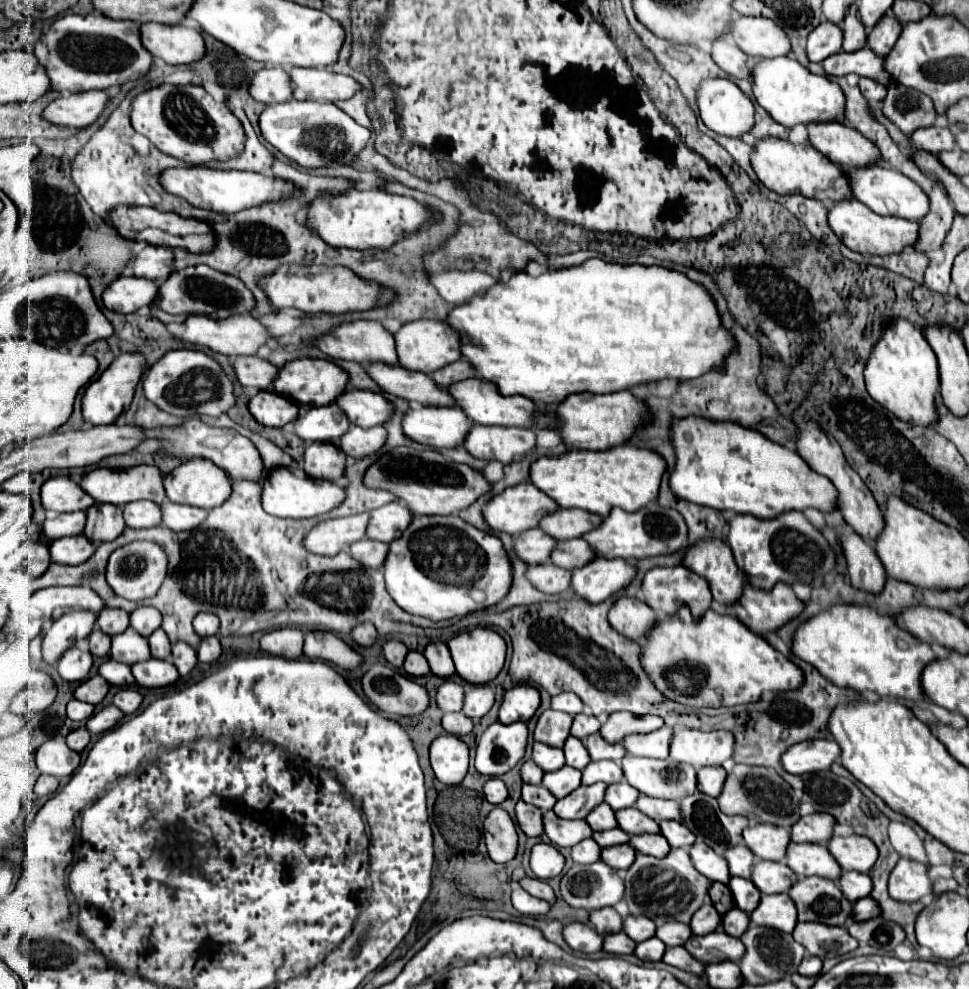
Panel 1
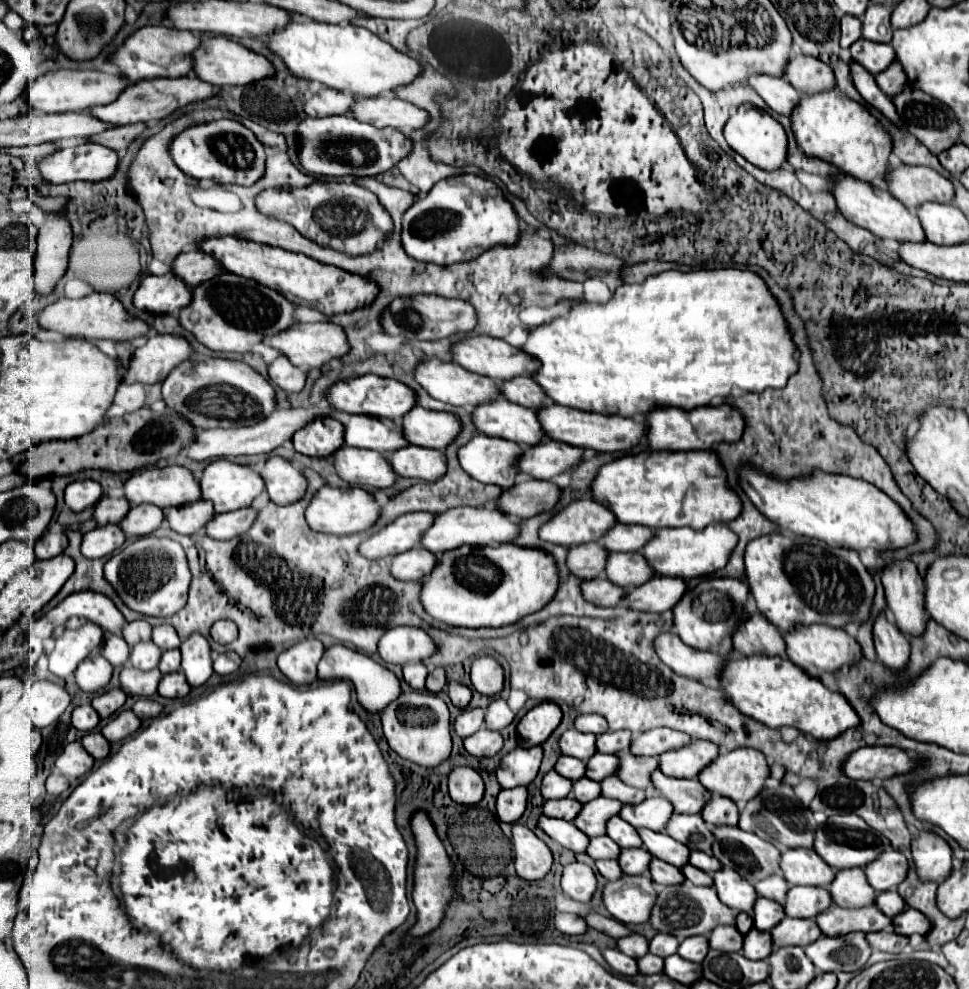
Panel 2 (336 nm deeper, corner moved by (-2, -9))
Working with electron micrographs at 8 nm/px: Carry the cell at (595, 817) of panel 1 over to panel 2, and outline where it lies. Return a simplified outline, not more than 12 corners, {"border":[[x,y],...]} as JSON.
{"border":[[613,816],[607,836],[621,848],[641,846],[637,830]]}

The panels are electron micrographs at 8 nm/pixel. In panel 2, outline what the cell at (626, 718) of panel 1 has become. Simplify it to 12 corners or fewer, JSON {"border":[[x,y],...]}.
{"border":[[653,728],[633,738],[635,756],[659,756],[689,744],[671,728]]}

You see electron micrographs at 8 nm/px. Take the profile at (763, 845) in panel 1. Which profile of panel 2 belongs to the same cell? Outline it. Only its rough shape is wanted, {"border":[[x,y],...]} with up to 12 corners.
{"border":[[809,848],[781,854],[791,884],[829,886],[835,872]]}

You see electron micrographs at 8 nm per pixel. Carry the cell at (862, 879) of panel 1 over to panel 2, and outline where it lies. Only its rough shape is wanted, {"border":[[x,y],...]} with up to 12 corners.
{"border":[[895,890],[879,892],[875,906],[889,918],[897,916],[905,902]]}

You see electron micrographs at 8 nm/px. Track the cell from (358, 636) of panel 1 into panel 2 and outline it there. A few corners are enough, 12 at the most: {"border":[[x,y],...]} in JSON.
{"border":[[395,626],[377,652],[403,666],[431,656],[435,644],[421,628]]}

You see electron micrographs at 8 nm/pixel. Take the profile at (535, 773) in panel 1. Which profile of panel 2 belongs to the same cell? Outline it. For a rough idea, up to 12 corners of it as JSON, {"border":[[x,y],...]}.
{"border":[[549,770],[541,782],[541,794],[565,798],[571,794],[571,780]]}

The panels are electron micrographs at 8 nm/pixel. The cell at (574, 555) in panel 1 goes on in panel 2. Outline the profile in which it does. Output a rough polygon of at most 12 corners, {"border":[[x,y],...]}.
{"border":[[611,552],[605,574],[621,588],[655,576],[639,552]]}

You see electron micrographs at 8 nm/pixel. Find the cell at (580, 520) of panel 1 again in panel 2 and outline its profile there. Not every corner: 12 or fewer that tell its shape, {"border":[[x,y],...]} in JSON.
{"border":[[615,524],[603,536],[609,552],[637,552],[653,536],[647,526]]}

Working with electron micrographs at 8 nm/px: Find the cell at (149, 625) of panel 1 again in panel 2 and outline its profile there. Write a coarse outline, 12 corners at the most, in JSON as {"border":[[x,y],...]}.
{"border":[[169,624],[153,628],[153,642],[161,650],[179,648],[175,628]]}

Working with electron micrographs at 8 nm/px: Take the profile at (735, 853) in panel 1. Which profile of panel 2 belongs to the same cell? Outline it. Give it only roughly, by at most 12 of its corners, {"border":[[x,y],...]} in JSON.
{"border":[[779,874],[755,882],[759,896],[783,904],[789,890]]}

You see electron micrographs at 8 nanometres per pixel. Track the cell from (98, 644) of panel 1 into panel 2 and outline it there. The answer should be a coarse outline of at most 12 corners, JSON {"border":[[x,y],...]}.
{"border":[[105,632],[101,654],[113,666],[129,660],[129,646],[121,634]]}

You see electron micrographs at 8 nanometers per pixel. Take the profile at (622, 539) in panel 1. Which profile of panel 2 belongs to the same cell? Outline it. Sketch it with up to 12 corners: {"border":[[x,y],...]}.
{"border":[[723,524],[661,528],[641,548],[657,574],[721,570],[737,536]]}

